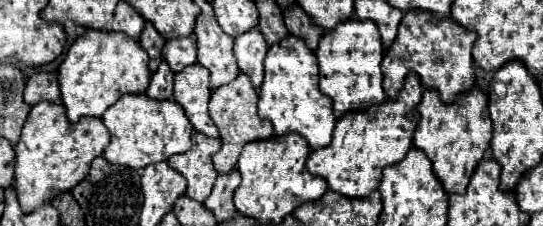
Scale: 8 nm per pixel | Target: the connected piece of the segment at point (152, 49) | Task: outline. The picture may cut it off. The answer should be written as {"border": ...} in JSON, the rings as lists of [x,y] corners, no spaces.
{"border":[[[144,25],[144,31],[140,35],[140,47],[148,53],[148,57],[150,57],[148,67],[154,73],[162,61],[162,47],[164,47],[162,37],[158,37],[158,33],[154,33],[154,25]]]}

